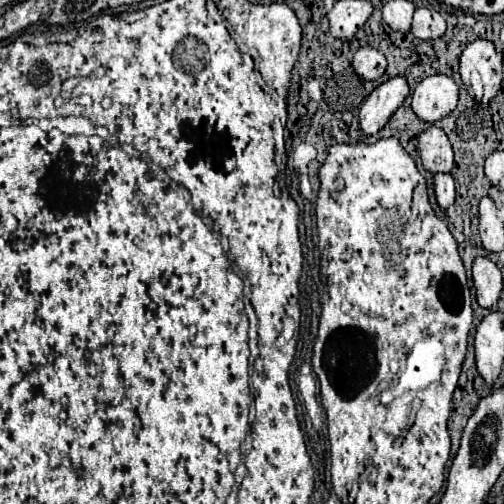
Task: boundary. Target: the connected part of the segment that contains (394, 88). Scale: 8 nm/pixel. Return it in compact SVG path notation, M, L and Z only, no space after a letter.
M404 75L388 79L380 87L376 87L366 103L360 107L360 131L364 135L376 135L380 129L386 127L390 117L402 105L408 95L408 83Z

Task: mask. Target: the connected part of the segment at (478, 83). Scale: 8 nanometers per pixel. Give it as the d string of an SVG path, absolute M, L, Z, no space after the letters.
M486 39L470 43L460 57L460 75L466 91L480 105L488 105L503 80L502 59L494 45Z

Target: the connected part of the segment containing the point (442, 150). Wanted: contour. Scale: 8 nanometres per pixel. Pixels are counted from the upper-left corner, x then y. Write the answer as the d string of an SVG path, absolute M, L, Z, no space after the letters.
M430 125L420 137L418 137L418 151L422 157L422 167L430 173L450 173L454 167L454 153L452 145L446 137L446 133Z

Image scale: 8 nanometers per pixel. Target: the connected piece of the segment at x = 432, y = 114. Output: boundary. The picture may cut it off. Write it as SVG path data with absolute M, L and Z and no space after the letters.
M446 75L426 77L412 93L412 111L420 121L436 123L454 111L458 85Z

